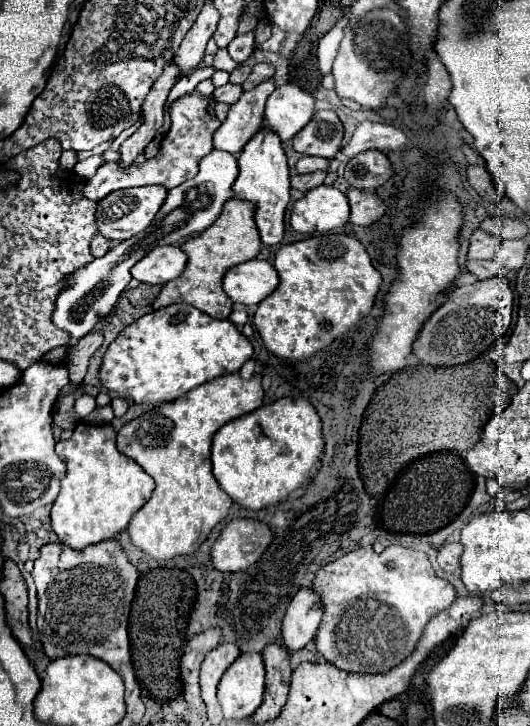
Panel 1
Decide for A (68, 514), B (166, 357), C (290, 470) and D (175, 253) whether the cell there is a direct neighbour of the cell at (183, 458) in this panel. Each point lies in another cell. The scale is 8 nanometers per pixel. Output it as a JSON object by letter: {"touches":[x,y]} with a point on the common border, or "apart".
{"A":{"touches":[144,471]},"B":{"touches":[194,387]},"C":{"touches":[210,452]},"D":"apart"}

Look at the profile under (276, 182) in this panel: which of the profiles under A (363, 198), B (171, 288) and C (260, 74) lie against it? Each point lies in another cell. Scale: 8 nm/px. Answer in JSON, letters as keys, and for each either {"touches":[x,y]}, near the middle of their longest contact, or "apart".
{"A":"apart","B":{"touches":[254,217]},"C":"apart"}

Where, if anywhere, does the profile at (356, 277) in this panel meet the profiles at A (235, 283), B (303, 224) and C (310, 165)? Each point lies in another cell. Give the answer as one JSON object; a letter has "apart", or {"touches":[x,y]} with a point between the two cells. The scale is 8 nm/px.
{"A":{"touches":[276,286]},"B":{"touches":[321,232]},"C":"apart"}

